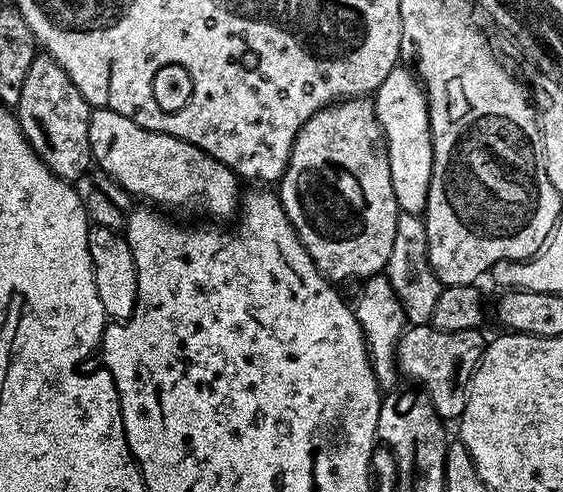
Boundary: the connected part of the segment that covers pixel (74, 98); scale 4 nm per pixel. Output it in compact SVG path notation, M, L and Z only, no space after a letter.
M49 55L35 56L33 63L29 67L29 71L25 75L25 87L21 87L21 99L17 106L19 126L25 135L25 139L33 147L35 154L42 159L58 177L63 177L72 183L78 182L78 177L81 176L87 168L92 168L93 165L91 160L91 148L89 147L91 110L92 106L88 105L86 99L81 95L81 91L77 91L73 79L69 79L69 75L65 71L65 67L61 67L61 63L57 63Z

